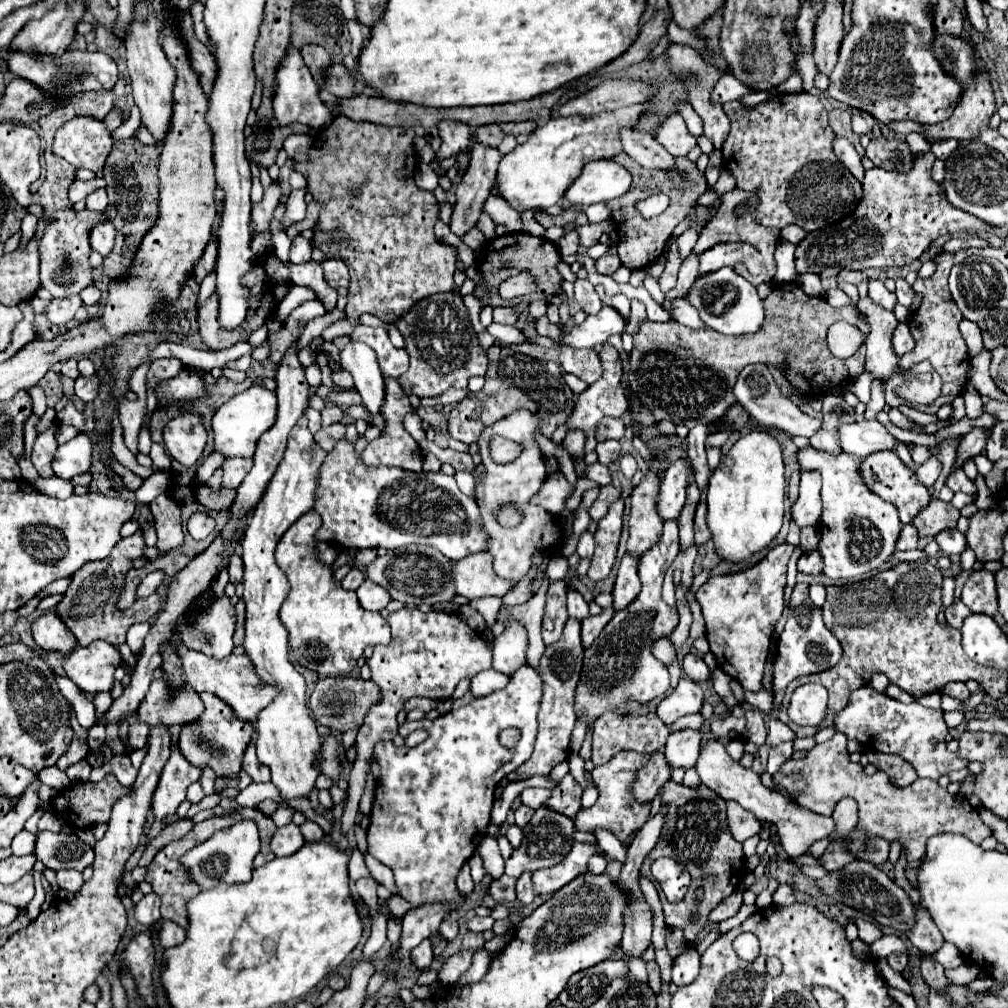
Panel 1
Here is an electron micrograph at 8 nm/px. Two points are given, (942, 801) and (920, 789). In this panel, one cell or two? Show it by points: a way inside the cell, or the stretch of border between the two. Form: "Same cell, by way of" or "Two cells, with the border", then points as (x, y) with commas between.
Same cell, by way of (931, 797)

